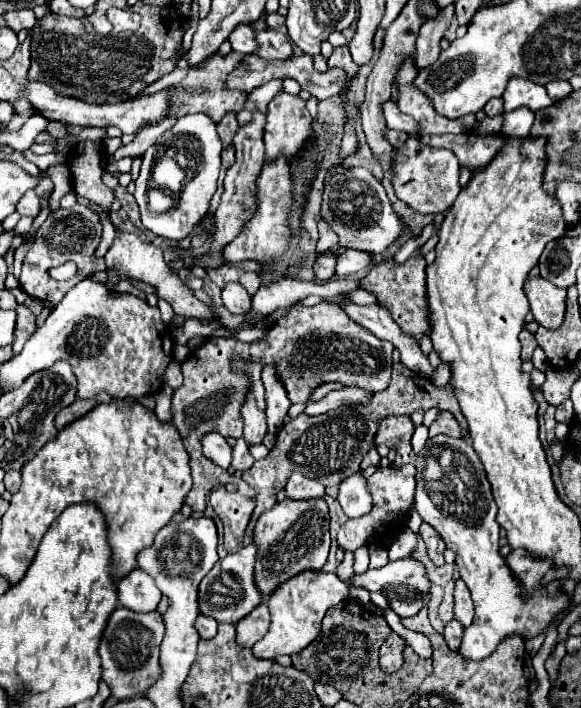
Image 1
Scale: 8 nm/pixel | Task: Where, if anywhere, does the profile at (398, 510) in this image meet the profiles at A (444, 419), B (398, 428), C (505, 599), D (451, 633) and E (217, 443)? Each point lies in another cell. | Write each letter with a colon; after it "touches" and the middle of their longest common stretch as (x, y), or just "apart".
A: apart
B: touches (402, 464)
C: touches (415, 484)
D: apart
E: apart

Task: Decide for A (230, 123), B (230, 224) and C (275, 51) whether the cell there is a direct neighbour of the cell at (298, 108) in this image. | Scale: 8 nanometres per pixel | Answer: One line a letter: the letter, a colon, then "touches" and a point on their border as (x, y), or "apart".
A: apart
B: touches (263, 135)
C: apart

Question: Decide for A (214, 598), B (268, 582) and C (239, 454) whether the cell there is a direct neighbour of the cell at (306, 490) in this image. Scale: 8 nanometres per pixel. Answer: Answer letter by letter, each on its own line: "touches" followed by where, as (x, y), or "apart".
A: apart
B: touches (305, 499)
C: apart

